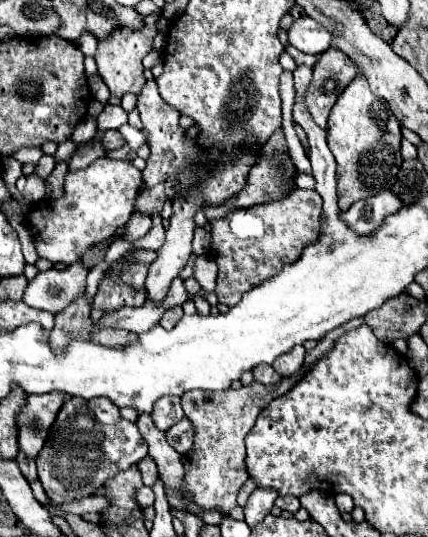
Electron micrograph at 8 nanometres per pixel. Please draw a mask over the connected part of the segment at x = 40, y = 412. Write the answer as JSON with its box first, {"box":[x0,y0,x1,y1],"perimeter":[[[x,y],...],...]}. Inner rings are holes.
{"box":[18,391,66,457],"perimeter":[[[60,391],[28,397],[28,403],[18,415],[18,445],[28,457],[36,457],[44,447],[48,431],[56,421],[56,415],[64,401],[66,395]]]}

